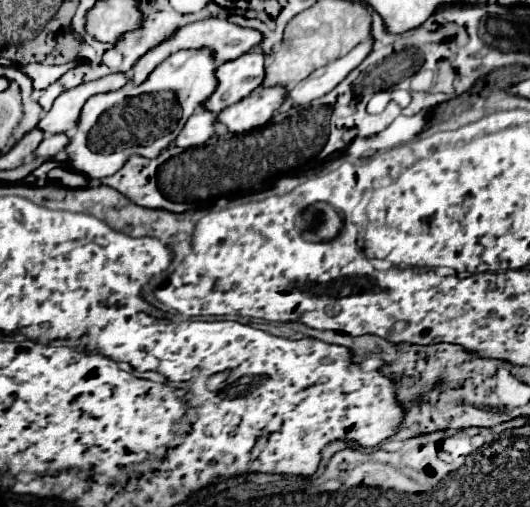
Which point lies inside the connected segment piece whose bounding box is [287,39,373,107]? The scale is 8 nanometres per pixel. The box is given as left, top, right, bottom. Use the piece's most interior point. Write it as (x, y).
(321, 81)

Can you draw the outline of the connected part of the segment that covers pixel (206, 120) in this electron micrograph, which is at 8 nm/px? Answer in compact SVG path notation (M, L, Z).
M199 109L197 113L193 113L189 117L189 121L181 129L181 133L173 141L173 145L181 147L181 149L203 145L213 135L213 131L215 131L215 113L211 113L207 109Z

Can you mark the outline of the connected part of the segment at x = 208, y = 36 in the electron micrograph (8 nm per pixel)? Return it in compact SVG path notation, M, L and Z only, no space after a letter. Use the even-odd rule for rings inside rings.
M203 19L203 21L195 21L195 23L189 23L185 27L179 27L171 37L163 39L159 45L155 45L153 49L149 49L143 57L139 57L139 61L133 65L133 77L131 77L131 85L139 85L143 83L143 79L147 79L147 75L163 61L167 59L171 53L175 51L181 51L181 49L209 49L213 59L221 65L225 61L231 61L231 59L237 59L239 55L251 51L257 43L261 41L261 33L255 31L255 29L243 29L239 25L233 25L229 23L227 19Z

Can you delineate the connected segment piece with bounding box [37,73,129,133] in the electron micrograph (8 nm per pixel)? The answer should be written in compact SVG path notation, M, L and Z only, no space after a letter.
M113 73L107 75L103 79L97 81L89 81L89 83L81 83L79 87L73 87L69 91L65 91L63 95L59 95L53 101L51 111L39 121L37 129L41 129L43 133L67 133L75 127L79 111L83 107L83 103L97 93L105 93L105 91L115 91L119 87L123 87L129 79L123 73Z

